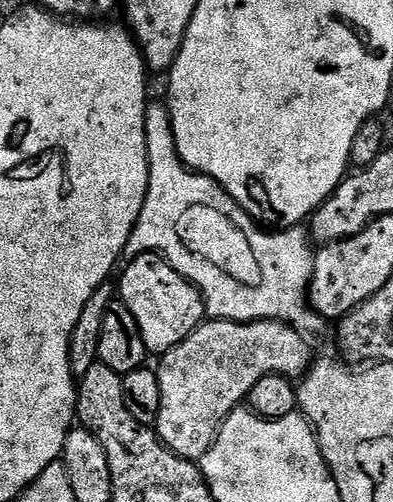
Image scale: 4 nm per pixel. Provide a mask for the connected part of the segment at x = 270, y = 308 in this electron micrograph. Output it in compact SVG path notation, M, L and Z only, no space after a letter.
M148 104L147 114L145 115L145 135L147 136L147 158L149 159L149 187L145 195L145 207L141 207L141 215L133 227L133 235L129 235L129 243L125 247L123 257L130 259L140 257L142 253L161 254L183 278L192 281L198 287L199 294L203 297L203 302L207 308L208 318L220 321L277 321L280 325L292 325L294 329L299 330L304 335L321 332L323 325L325 325L324 318L320 317L309 304L309 290L311 288L311 276L313 275L315 259L313 256L313 242L308 230L303 227L296 227L268 231L266 228L260 227L213 178L187 168L182 159L179 158L179 152L175 149L175 140L171 130L171 113L167 110L166 104Z

